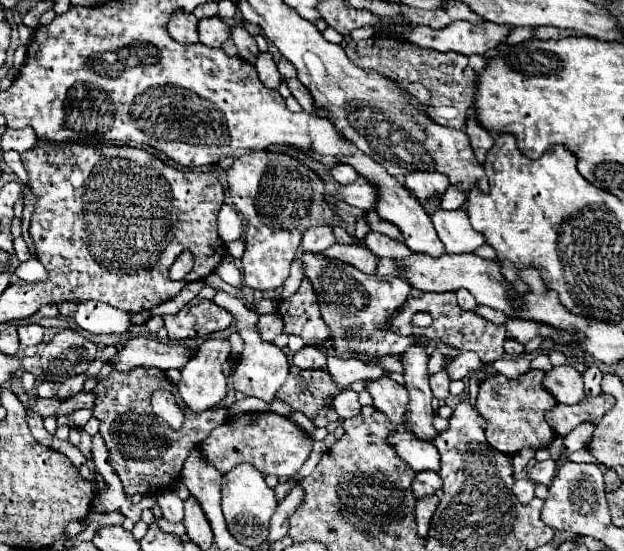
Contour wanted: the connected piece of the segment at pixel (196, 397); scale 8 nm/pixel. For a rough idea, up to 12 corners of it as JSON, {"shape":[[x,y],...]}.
{"shape":[[208,338],[182,368],[178,392],[192,412],[226,396],[228,338]]}

